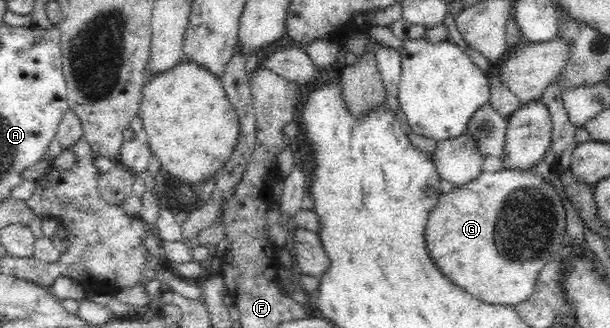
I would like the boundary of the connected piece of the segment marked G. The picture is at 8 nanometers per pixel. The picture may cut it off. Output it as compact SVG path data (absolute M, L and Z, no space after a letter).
M505 167L496 172L481 171L469 182L442 193L428 216L425 234L429 252L447 279L479 300L513 307L535 292L539 272L549 260L561 255L567 238L564 196L555 187L553 179L541 177L534 169Z

